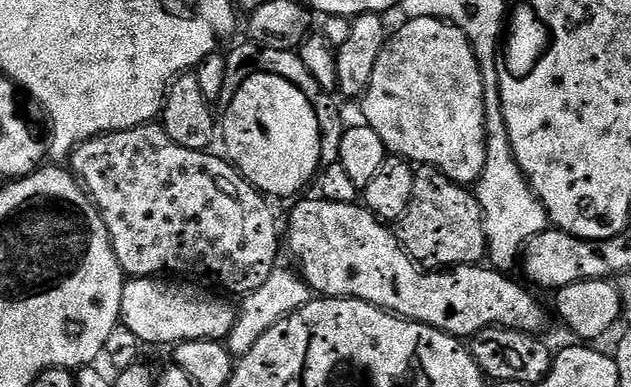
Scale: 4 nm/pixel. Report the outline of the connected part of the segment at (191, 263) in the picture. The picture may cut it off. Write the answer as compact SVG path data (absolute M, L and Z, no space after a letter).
M153 121L144 123L141 127L135 127L134 129L112 131L108 135L96 135L92 139L87 139L85 143L78 143L70 156L70 170L83 183L84 190L91 195L92 202L100 211L102 221L110 235L112 248L118 257L118 265L124 270L125 276L134 279L151 279L163 275L168 277L191 277L193 280L203 281L205 284L213 283L213 285L208 285L213 288L221 287L221 289L216 288L221 292L229 291L229 293L224 292L229 296L245 297L258 289L260 285L265 284L272 271L278 267L276 254L282 251L282 235L281 232L280 235L276 232L276 215L268 208L269 200L261 195L251 183L246 182L243 175L228 162L227 158L221 157L219 154L217 154L218 156L208 154L212 153L207 150L191 151L182 145L178 145L164 132L164 128L159 122Z

